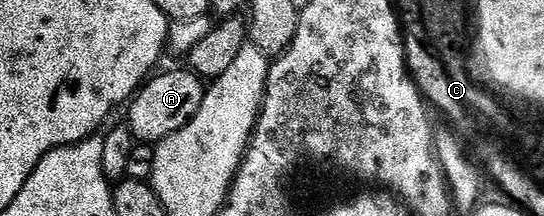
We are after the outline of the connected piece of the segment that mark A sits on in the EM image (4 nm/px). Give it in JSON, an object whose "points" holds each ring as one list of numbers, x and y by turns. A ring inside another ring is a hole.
{"points":[[189,68,166,70,163,74,157,74,155,73,135,93,128,106,130,109,130,119,128,119,130,131,133,132,135,139,142,144,157,144,170,138,176,132,180,132,194,119,196,112,200,112,200,104,208,89,207,83]]}

